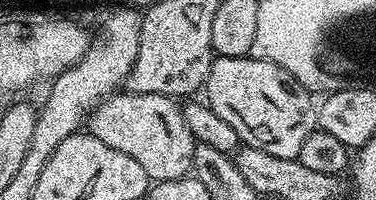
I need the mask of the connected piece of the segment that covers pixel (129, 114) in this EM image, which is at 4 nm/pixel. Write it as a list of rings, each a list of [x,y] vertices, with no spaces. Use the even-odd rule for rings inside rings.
[[[128,92],[110,94],[89,115],[87,130],[99,140],[103,140],[107,148],[115,148],[115,152],[123,152],[123,156],[131,156],[131,160],[135,160],[135,164],[139,164],[139,168],[143,168],[143,172],[147,172],[147,176],[153,182],[184,178],[193,169],[195,145],[193,133],[187,126],[184,109],[166,94],[130,94]]]

